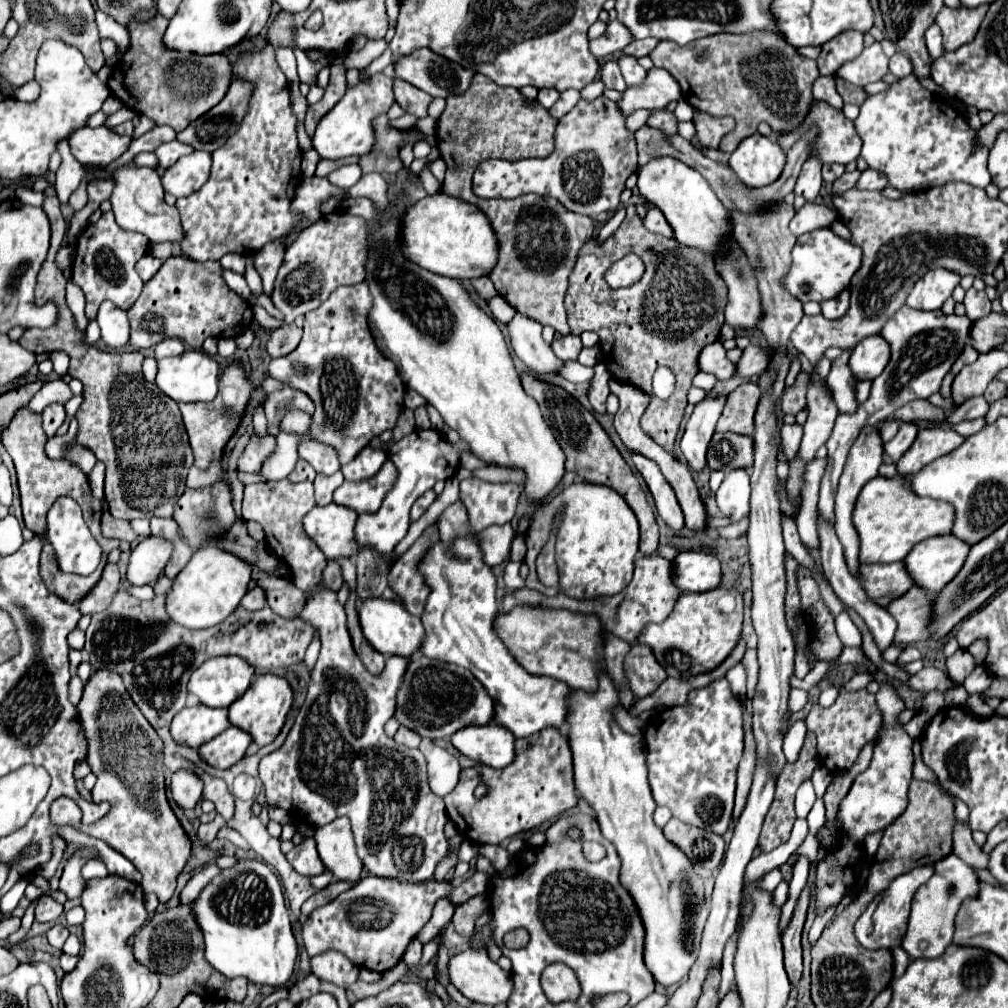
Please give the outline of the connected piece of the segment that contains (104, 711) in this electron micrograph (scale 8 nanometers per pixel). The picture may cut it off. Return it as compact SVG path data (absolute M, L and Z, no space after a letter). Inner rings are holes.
M100 669L88 679L76 709L88 743L86 763L96 775L92 799L94 803L108 801L112 811L94 825L80 825L76 823L74 801L60 799L52 805L54 823L74 825L88 835L106 841L140 869L142 889L154 893L160 903L166 903L174 895L176 877L190 859L192 843L166 799L162 739L126 693L122 677L116 673L110 675L108 669Z

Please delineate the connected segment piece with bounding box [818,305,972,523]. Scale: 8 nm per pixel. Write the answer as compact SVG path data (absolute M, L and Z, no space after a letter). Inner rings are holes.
M900 307L882 327L880 335L888 341L890 345L890 361L886 369L872 381L870 397L858 405L854 413L840 413L836 417L834 429L830 439L826 441L828 447L828 467L826 475L822 477L820 483L820 499L818 499L818 513L834 523L834 495L838 489L838 479L842 475L842 467L848 455L850 445L858 437L860 429L866 425L878 425L886 419L892 419L892 413L906 403L914 399L928 399L932 393L940 389L940 383L944 375L950 371L954 359L962 351L962 345L970 339L970 325L972 321L964 315L944 315L942 311L920 311L920 309L910 309L910 307Z

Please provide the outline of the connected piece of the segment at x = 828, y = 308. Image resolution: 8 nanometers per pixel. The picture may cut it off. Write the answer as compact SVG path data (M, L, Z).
M842 291L840 297L834 297L830 301L824 301L820 305L822 305L822 315L826 319L840 319L840 317L844 317L844 313L848 313L850 293L848 291Z

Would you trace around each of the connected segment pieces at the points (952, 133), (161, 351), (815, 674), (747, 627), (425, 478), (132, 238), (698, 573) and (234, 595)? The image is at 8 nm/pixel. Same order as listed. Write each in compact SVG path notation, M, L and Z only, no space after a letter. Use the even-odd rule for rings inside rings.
M914 75L900 79L884 93L870 95L860 107L860 117L854 123L864 141L862 157L868 161L868 167L886 173L888 183L896 189L922 191L944 185L948 181L964 181L980 189L986 189L990 185L990 173L986 167L988 151L984 147L974 147L974 131L964 121L964 117L944 99L924 89Z
M164 339L162 343L158 343L158 345L154 347L156 359L170 357L170 355L182 355L184 351L186 351L186 345L184 345L180 339Z
M837 659L832 661L819 661L802 682L799 682L799 679L795 675L792 675L790 679L791 686L809 692L813 687L817 686L820 680L824 677L829 666L836 661Z
M750 605L750 613L744 613L744 622L742 630L742 638L746 643L746 649L757 647L758 644L758 638L752 625L751 606L752 605Z
M416 429L414 433L396 441L388 451L388 459L394 463L394 467L398 471L396 483L386 493L386 497L382 501L382 507L376 515L358 517L356 527L354 527L354 537L356 537L358 547L360 549L368 547L368 549L376 551L380 557L388 557L410 527L410 507L412 507L412 503L422 493L432 489L436 481L448 479L448 477L454 475L454 471L458 469L460 451L466 451L464 441L458 441L456 445L452 445L450 441L446 441L442 437L442 433L438 433L434 429L428 429L428 431Z
M112 211L102 213L102 217L88 225L78 239L76 255L72 263L72 283L78 285L86 295L86 317L96 319L98 307L102 301L112 301L116 307L128 311L136 299L140 297L140 291L144 287L144 281L136 273L134 265L138 257L142 257L150 247L150 241L142 233L124 231L114 221Z
M682 551L672 561L674 585L684 591L710 591L720 583L720 561L702 551Z
M206 547L192 555L188 565L176 575L172 589L166 595L168 617L186 629L208 629L222 623L240 603L248 589L250 565L240 557L220 549Z

